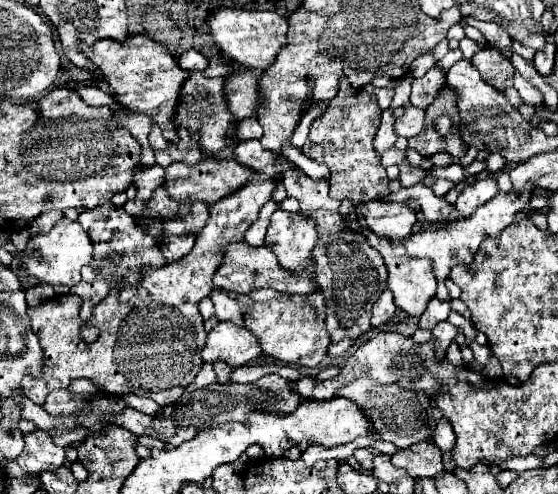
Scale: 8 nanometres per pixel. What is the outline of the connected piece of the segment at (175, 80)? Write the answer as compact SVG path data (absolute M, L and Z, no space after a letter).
M143 34L129 36L127 42L99 40L93 46L91 60L101 72L103 80L115 92L113 98L119 104L123 104L131 112L147 114L151 122L163 130L167 142L173 144L179 142L177 126L173 124L173 108L177 108L177 100L181 96L181 84L185 82L185 76L189 76L189 72L177 64L177 60L165 46L161 46L151 38L145 38Z

